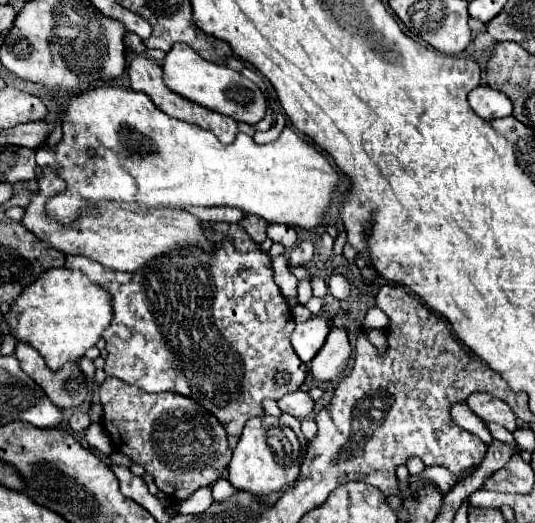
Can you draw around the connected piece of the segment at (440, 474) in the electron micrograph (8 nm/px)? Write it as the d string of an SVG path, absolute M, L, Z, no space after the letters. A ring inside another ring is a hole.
M430 466L422 472L420 476L410 476L410 484L414 484L419 480L429 480L430 482L437 484L439 490L446 494L457 483L458 479L450 473L447 469L440 466Z

